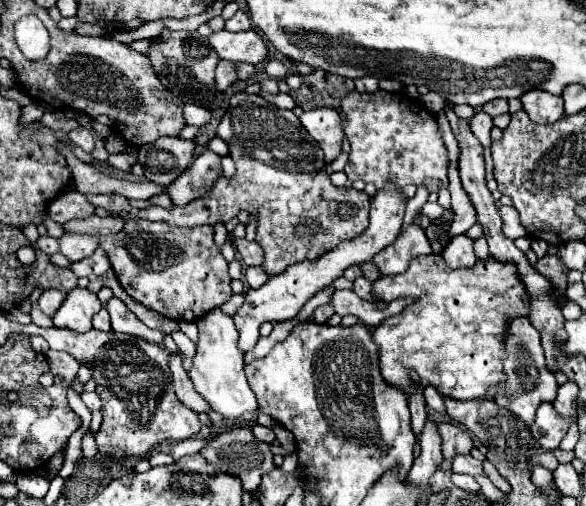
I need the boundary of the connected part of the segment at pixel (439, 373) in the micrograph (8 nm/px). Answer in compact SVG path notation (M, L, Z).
M421 255L411 261L405 273L377 279L375 293L383 301L391 301L397 297L417 299L413 305L405 307L403 313L387 317L373 331L373 341L379 345L381 375L389 385L411 393L415 387L409 381L409 373L415 371L423 379L423 387L431 383L439 393L449 395L453 399L483 399L491 387L497 387L505 381L503 361L507 357L507 325L515 317L527 317L527 301L531 301L531 297L527 297L527 289L523 289L523 283L519 281L515 263L501 263L493 257L487 257L477 261L473 267L453 271L445 265L441 255Z

